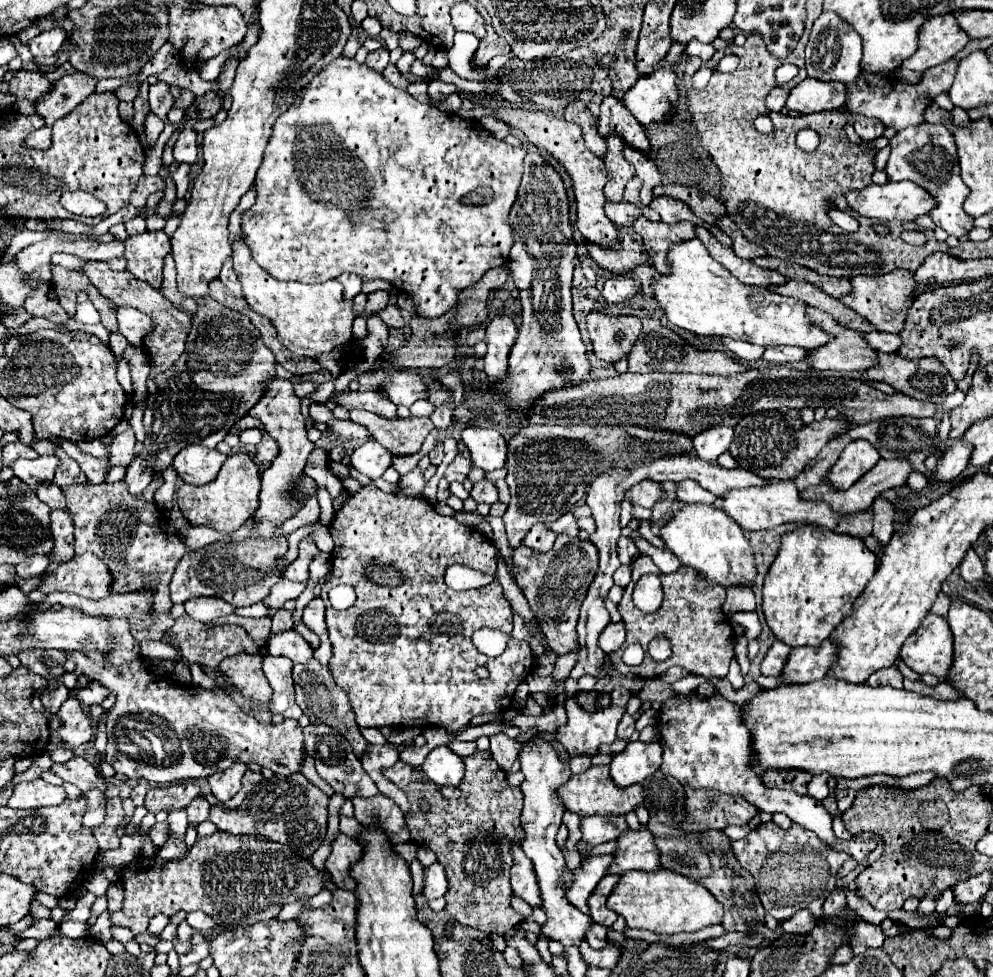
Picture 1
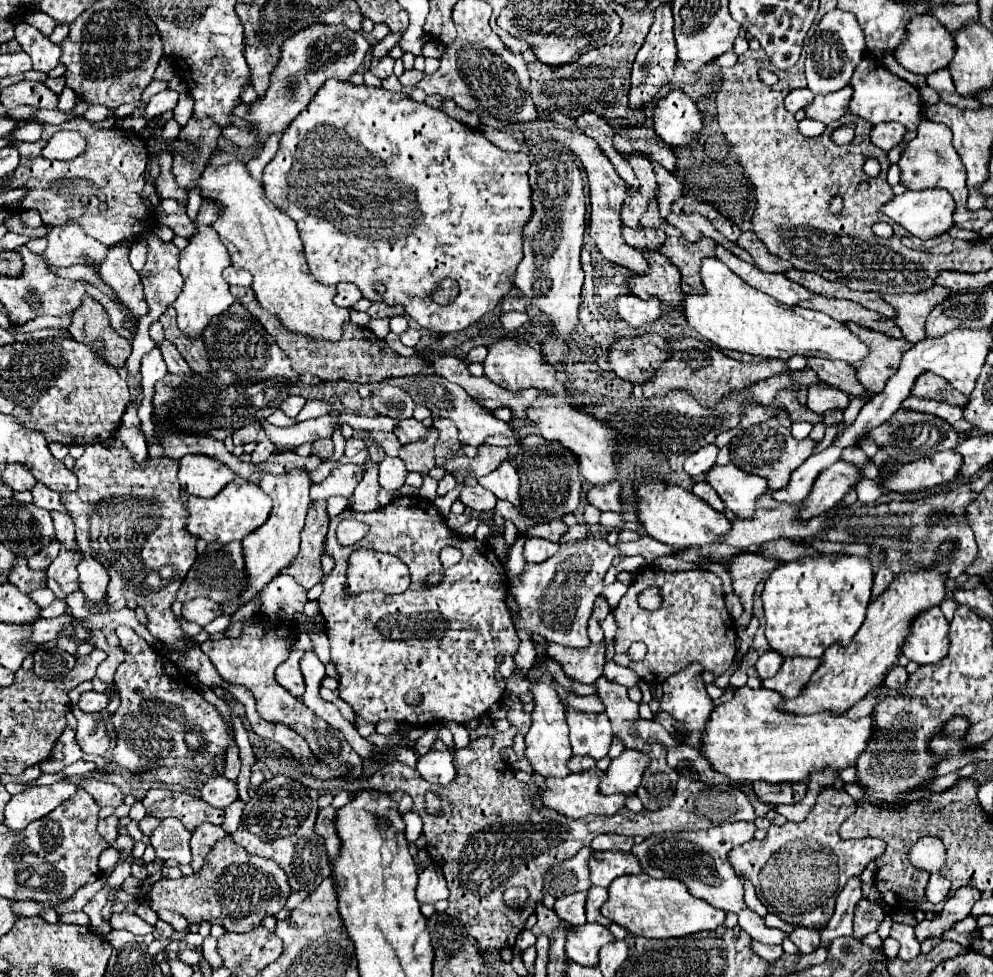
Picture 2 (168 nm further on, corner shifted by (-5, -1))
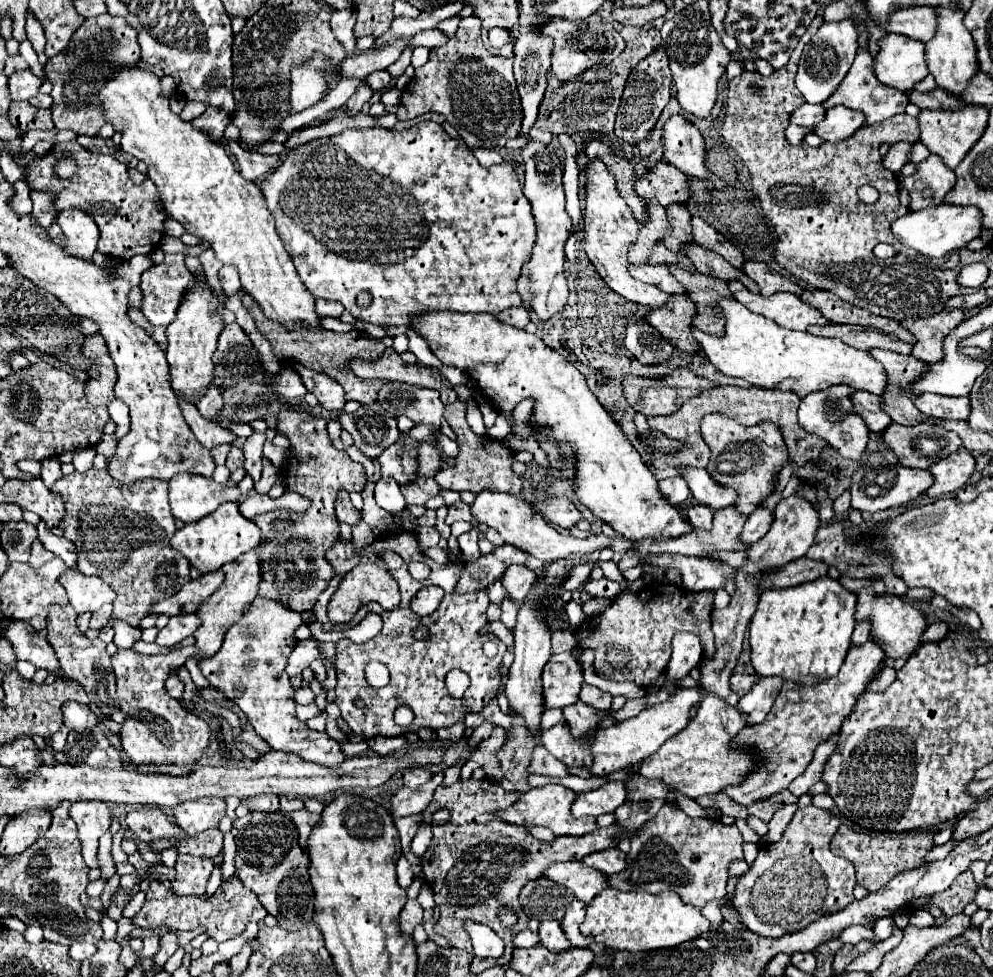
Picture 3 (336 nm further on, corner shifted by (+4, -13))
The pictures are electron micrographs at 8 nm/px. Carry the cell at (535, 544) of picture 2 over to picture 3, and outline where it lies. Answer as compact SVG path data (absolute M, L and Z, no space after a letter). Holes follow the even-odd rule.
M512 565L512 569L506 569L502 577L506 595L516 603L524 601L528 589L532 589L532 583L536 583L536 573L524 565Z

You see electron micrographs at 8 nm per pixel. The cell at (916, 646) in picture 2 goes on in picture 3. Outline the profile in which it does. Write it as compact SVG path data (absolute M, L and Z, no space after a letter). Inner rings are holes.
M860 589L856 593L856 621L870 621L870 639L880 643L884 653L892 659L910 657L920 647L920 637L926 631L926 619L924 615L912 607L910 601L896 601L894 595L876 595L874 589Z

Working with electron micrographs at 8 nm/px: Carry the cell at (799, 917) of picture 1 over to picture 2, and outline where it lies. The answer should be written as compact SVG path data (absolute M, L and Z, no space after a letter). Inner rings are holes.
M799 927L789 935L789 939L799 947L801 953L811 953L819 947L819 931L815 929L805 929L805 927Z

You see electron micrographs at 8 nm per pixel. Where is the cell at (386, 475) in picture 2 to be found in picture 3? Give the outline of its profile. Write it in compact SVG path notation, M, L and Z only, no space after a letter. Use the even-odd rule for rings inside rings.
M382 477L376 483L374 497L376 497L376 503L382 509L386 509L388 513L392 513L392 515L400 513L406 507L406 501L404 501L404 495L400 491L400 485L396 485L396 481L392 481L388 477Z

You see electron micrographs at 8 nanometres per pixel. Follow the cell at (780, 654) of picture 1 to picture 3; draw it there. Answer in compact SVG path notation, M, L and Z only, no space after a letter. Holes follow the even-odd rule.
M734 673L732 677L730 677L730 689L738 695L738 697L742 697L744 693L748 693L748 689L752 689L752 685L756 683L756 675L744 675L744 673Z

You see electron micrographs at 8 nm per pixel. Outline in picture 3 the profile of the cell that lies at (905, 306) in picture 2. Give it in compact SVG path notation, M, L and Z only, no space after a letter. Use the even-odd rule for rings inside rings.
M944 309L944 313L938 313L936 317L930 317L930 319L902 321L902 327L906 327L918 339L918 343L912 349L912 355L930 365L938 363L944 357L944 347L942 347L944 337L954 327L958 327L964 319L966 319L964 311Z

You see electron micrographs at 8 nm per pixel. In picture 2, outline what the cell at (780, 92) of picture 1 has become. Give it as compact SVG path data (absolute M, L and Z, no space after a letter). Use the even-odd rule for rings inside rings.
M793 89L789 93L789 97L785 97L785 109L791 113L797 113L799 109L805 109L805 105L809 105L809 101L813 101L813 93L811 89Z

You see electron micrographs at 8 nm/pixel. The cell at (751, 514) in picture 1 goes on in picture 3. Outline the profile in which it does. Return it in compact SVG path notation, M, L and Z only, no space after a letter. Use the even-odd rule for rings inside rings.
M684 467L680 475L686 479L694 499L698 499L700 505L706 505L710 509L724 509L736 501L736 491L716 485L716 481L708 477L706 469Z

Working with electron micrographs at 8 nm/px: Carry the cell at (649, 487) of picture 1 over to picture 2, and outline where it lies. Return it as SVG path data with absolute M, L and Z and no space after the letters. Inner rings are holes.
M619 483L589 487L585 491L585 495L587 495L589 503L601 511L623 511L623 499L621 499Z

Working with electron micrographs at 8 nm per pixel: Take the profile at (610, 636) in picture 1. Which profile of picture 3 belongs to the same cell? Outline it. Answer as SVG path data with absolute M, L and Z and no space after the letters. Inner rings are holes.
M572 653L552 655L542 673L542 697L544 707L564 709L578 701L582 679L582 669L576 665L576 657Z

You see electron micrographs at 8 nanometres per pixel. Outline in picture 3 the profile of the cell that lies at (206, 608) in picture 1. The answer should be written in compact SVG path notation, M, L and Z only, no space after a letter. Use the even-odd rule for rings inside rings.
M196 615L170 617L168 625L164 629L160 629L160 633L158 633L154 643L160 645L160 647L172 647L172 645L180 643L184 637L194 635L196 627L200 627L200 619Z

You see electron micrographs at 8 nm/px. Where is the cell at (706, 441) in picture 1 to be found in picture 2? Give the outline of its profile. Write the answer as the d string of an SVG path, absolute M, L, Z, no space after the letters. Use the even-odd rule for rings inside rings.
M715 443L701 447L697 453L687 457L685 467L683 467L685 473L687 475L697 475L697 473L703 473L703 471L711 469L715 465L715 461L717 461L717 453L719 453L719 447Z

